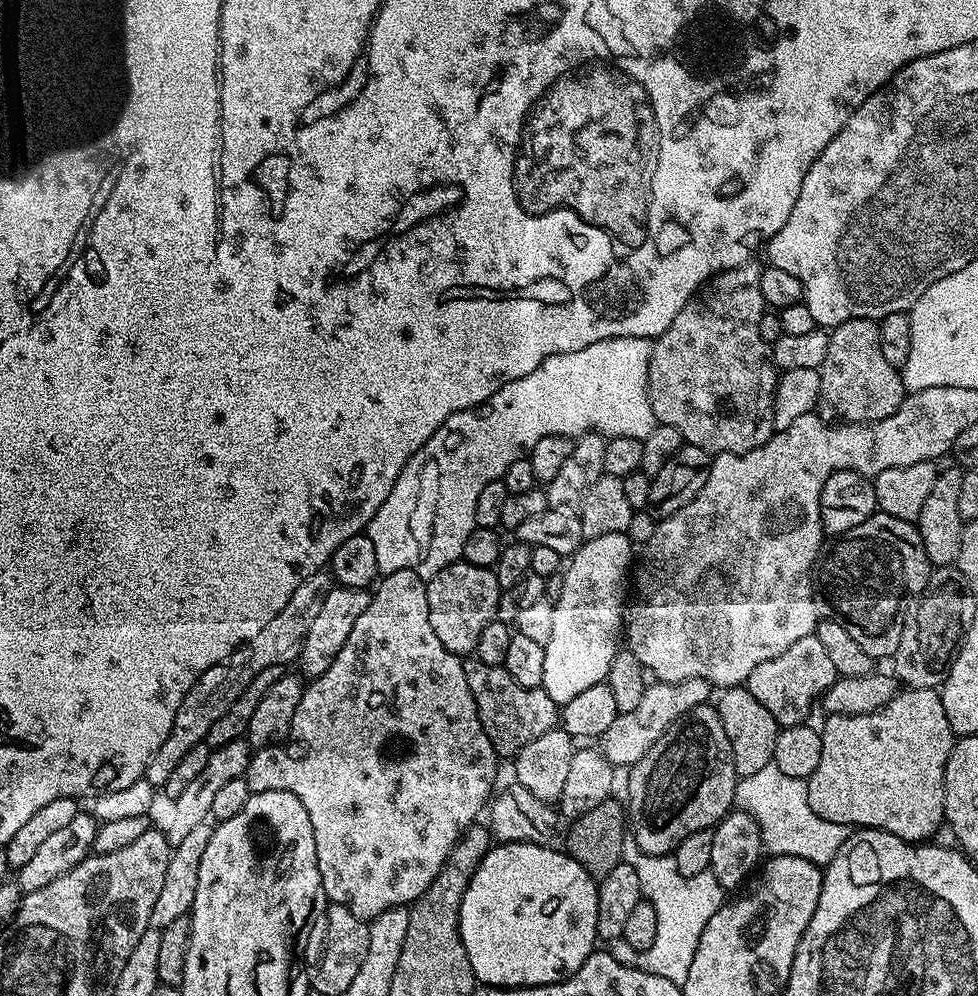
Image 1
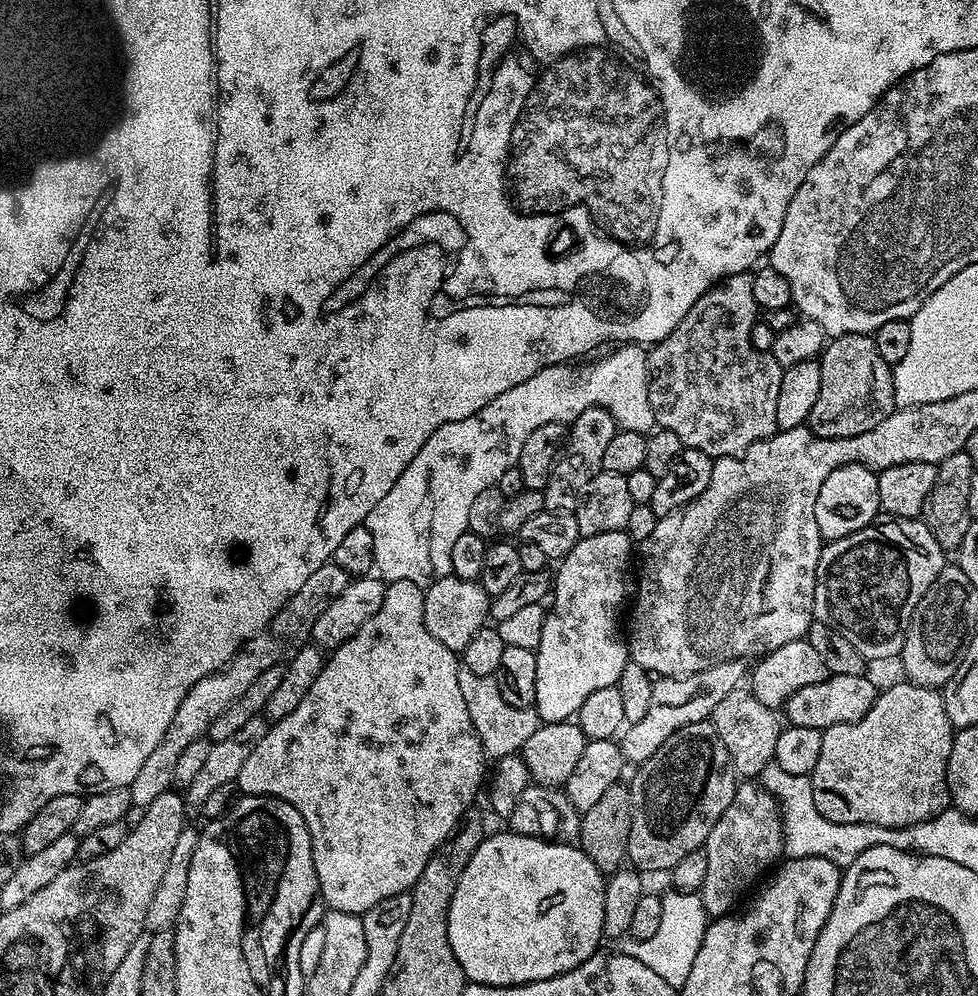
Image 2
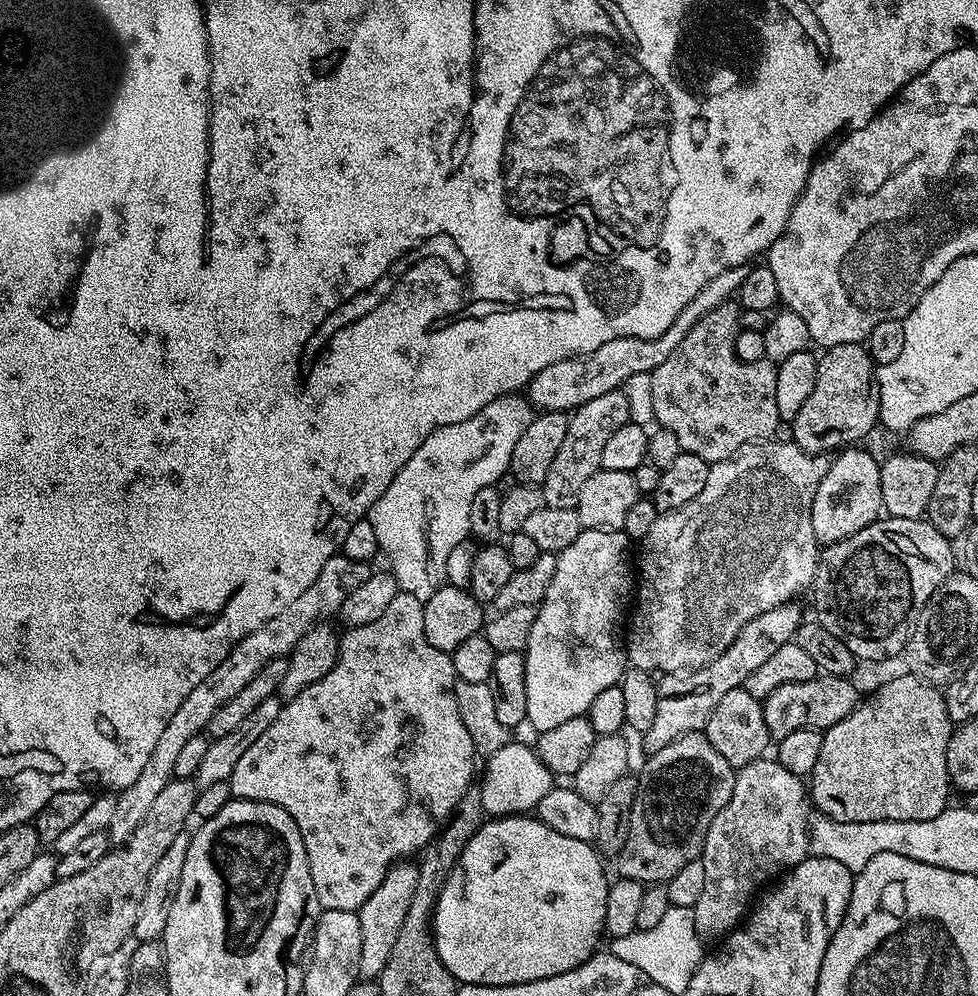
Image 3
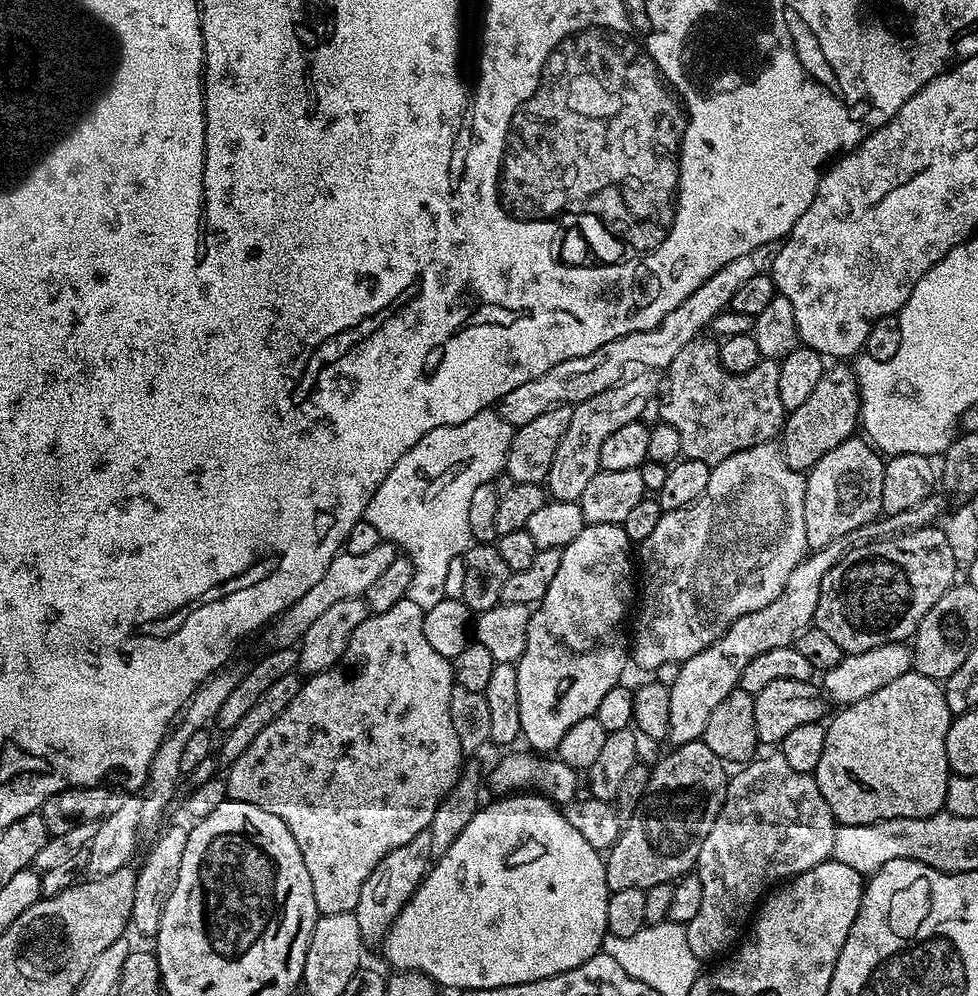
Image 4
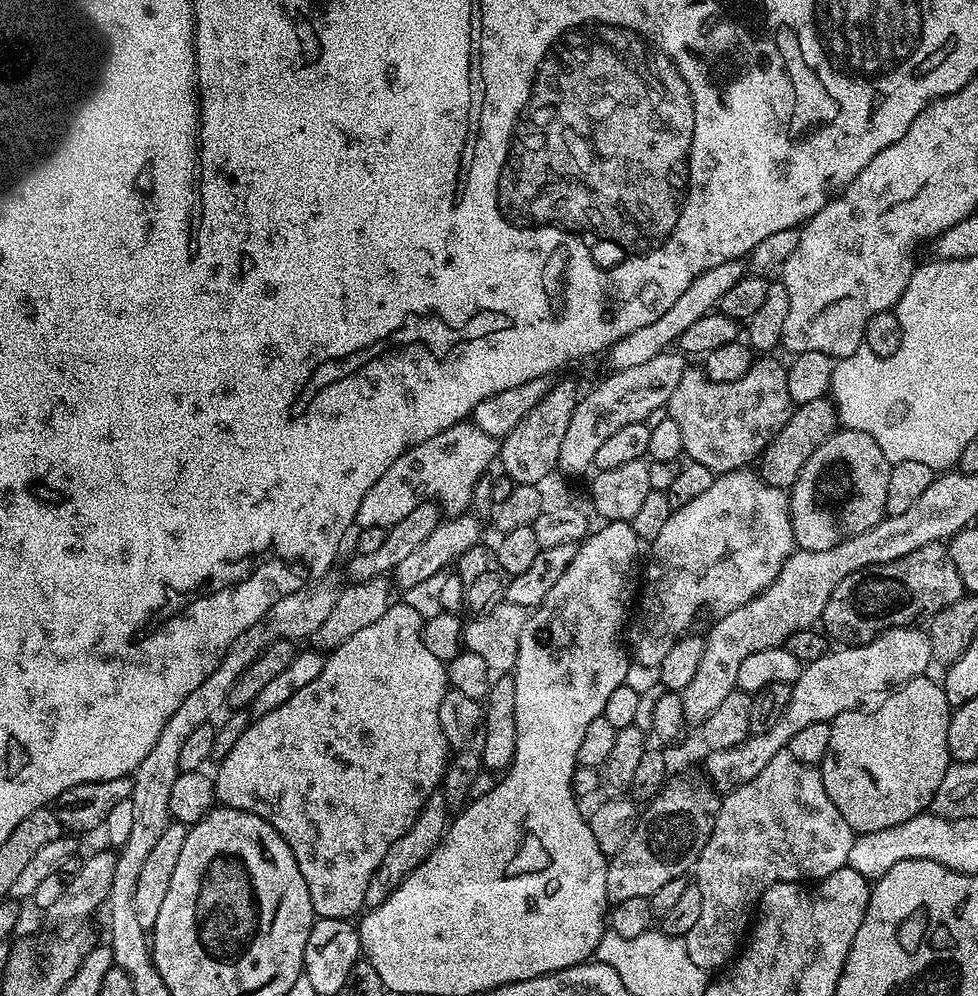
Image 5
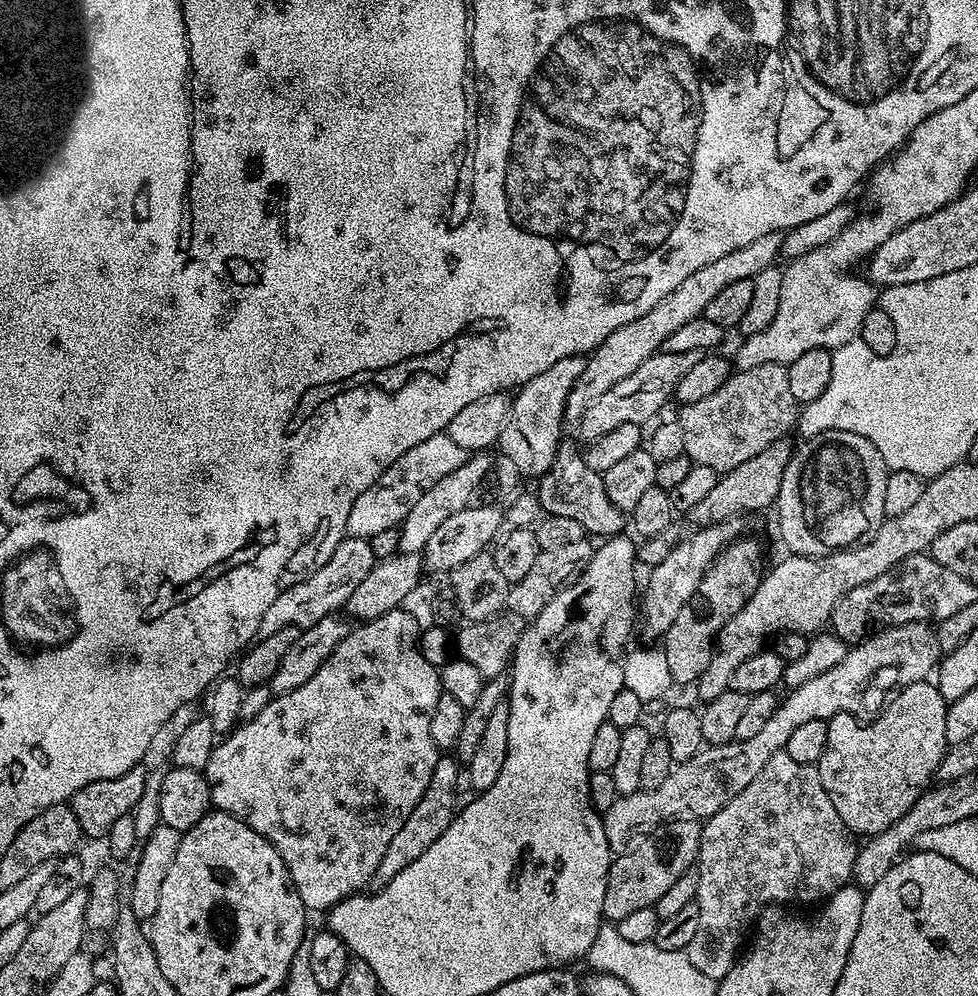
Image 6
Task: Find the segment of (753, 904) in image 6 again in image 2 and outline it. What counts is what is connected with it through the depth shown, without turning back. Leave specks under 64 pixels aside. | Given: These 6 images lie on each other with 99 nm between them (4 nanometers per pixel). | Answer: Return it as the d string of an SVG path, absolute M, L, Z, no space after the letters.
M737 783L726 814L714 822L714 830L710 830L702 850L706 854L706 882L698 894L709 917L729 915L743 898L744 891L785 855L784 819L780 816L779 799L763 783Z

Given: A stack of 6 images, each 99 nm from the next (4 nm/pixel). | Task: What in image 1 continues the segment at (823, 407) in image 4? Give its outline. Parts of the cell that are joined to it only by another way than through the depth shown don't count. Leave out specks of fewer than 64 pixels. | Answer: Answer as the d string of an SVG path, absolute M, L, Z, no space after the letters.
M854 318L838 325L828 332L828 345L826 346L826 358L820 363L820 404L828 407L833 412L833 417L850 424L872 424L875 420L890 418L894 410L904 401L906 389L903 375L886 362L882 354L882 342L880 341L880 326L875 319Z

